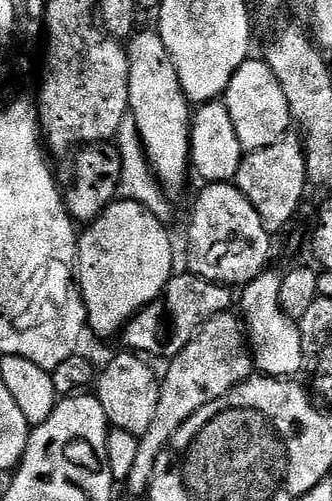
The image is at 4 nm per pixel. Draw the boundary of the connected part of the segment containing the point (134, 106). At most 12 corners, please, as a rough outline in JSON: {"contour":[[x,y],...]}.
{"contour":[[158,32],[125,45],[129,113],[171,190],[192,164],[193,109]]}

